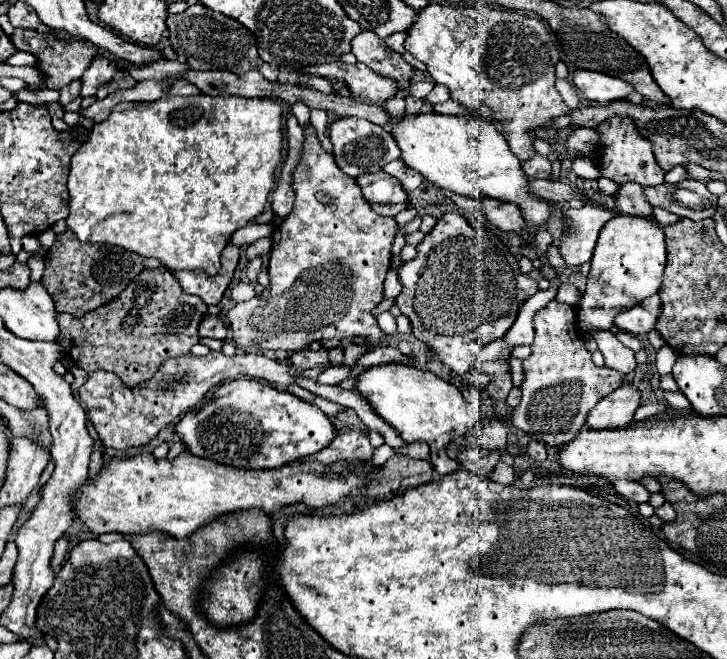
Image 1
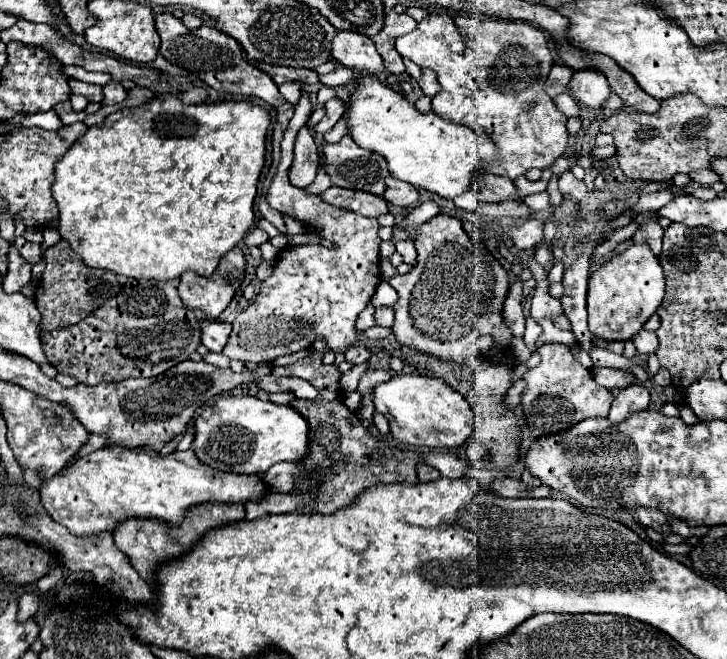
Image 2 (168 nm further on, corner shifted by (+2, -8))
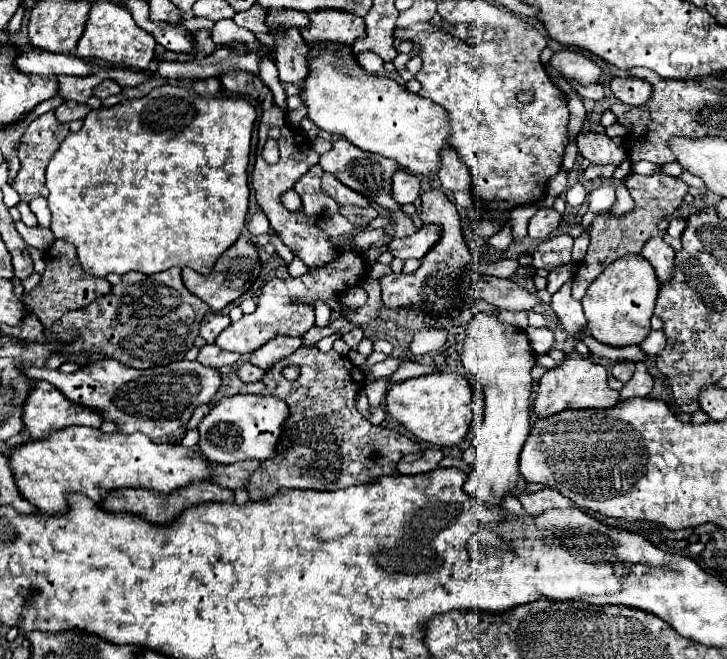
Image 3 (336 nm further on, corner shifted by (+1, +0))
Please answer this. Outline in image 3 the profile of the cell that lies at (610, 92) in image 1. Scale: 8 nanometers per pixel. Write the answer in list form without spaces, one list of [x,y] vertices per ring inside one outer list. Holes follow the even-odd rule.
[[[559,51],[551,59],[553,69],[557,69],[565,79],[577,81],[579,85],[593,85],[601,81],[601,69],[583,53]]]

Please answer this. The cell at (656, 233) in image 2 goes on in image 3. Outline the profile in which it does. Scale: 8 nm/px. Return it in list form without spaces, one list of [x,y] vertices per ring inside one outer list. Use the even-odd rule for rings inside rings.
[[[649,239],[645,245],[643,245],[643,251],[641,251],[649,261],[651,265],[655,267],[657,271],[657,277],[659,281],[663,281],[663,277],[667,277],[667,269],[671,269],[671,257],[675,257],[675,251],[673,247],[665,241],[665,239]]]

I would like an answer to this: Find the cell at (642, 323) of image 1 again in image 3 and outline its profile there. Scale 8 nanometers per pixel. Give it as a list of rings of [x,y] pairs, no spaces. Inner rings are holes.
[[[651,331],[643,341],[641,341],[641,349],[647,353],[647,355],[657,355],[659,349],[663,349],[663,345],[667,343],[665,339],[665,333],[663,331]]]

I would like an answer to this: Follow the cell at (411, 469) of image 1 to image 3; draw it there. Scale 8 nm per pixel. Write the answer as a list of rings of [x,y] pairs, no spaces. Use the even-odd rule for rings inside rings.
[[[315,345],[313,347],[299,347],[295,353],[283,357],[277,361],[261,379],[265,383],[265,395],[275,395],[283,399],[289,409],[291,417],[287,421],[287,429],[283,431],[283,441],[279,445],[279,453],[263,461],[263,465],[249,477],[249,495],[253,501],[265,501],[269,495],[273,495],[279,487],[285,489],[315,489],[315,491],[337,491],[343,487],[359,485],[359,483],[371,483],[383,475],[395,475],[397,463],[403,455],[419,451],[419,443],[381,425],[371,425],[355,407],[355,397],[361,391],[365,383],[365,375],[359,367],[351,363],[351,359],[329,351],[321,353]],[[289,365],[297,365],[301,369],[301,375],[297,381],[287,381],[283,377],[283,369]]]

